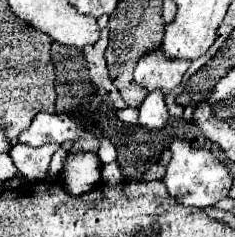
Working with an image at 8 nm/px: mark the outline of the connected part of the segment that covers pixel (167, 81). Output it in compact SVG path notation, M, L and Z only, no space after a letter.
M158 47L156 51L148 51L148 55L142 55L142 59L136 63L134 79L149 92L159 89L163 94L168 94L180 85L188 67L188 61L164 59Z

